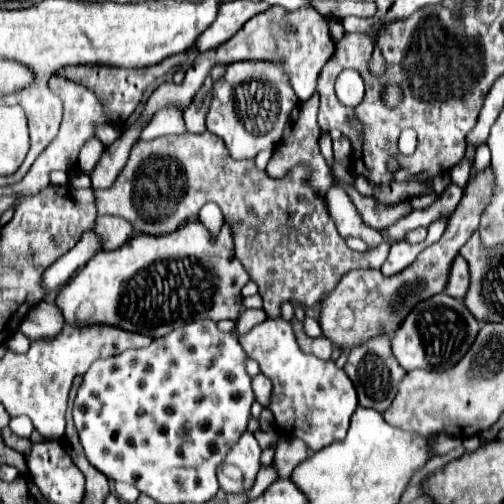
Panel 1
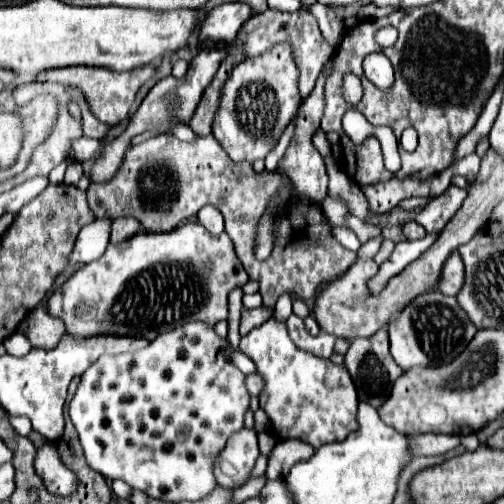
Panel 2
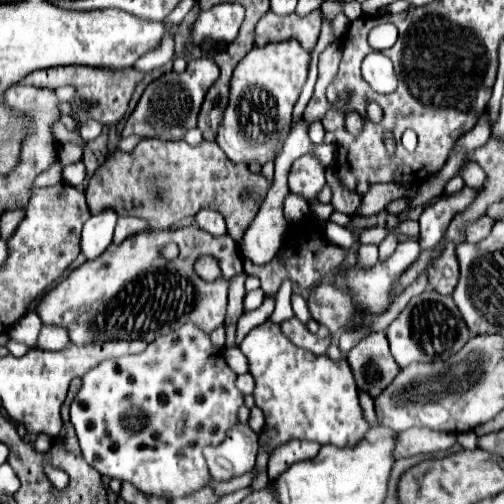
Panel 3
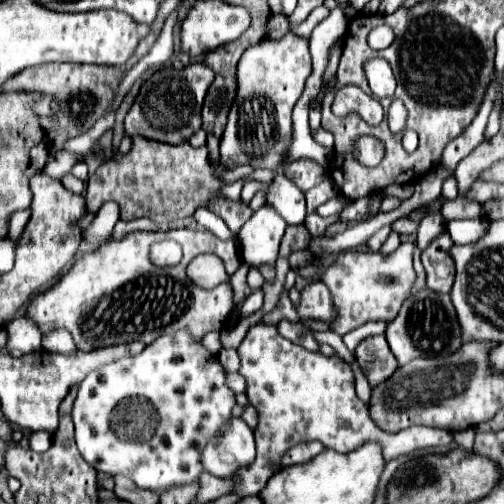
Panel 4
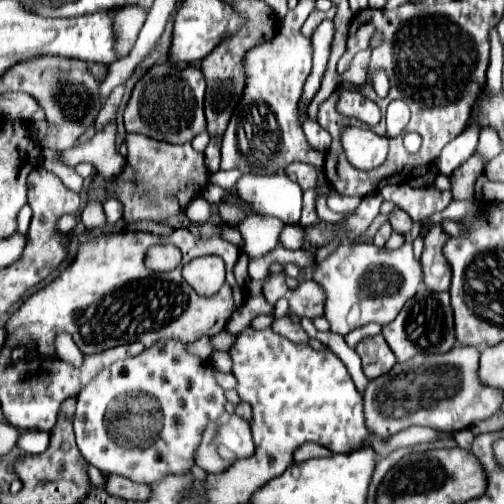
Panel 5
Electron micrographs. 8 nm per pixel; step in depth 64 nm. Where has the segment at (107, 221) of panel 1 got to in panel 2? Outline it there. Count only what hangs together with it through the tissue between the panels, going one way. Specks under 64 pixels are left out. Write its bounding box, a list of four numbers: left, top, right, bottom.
[110,217,140,243]

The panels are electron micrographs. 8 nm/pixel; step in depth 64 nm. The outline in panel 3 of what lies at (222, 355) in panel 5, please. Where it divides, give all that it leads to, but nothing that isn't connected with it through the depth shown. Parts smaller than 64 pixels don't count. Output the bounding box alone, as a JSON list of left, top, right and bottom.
[224,346,248,374]

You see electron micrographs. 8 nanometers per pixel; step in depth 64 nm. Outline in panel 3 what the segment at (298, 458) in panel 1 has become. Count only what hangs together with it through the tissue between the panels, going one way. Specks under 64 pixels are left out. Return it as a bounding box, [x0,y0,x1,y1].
[268,440,320,480]

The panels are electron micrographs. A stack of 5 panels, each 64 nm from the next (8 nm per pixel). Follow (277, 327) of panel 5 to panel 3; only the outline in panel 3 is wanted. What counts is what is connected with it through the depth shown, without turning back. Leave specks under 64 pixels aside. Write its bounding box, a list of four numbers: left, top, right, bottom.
[280,318,330,354]

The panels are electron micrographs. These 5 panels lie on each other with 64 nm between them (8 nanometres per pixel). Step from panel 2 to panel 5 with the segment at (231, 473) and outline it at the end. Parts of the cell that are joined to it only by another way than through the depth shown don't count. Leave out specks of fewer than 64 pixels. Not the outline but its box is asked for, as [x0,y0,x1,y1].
[196,414,254,472]

